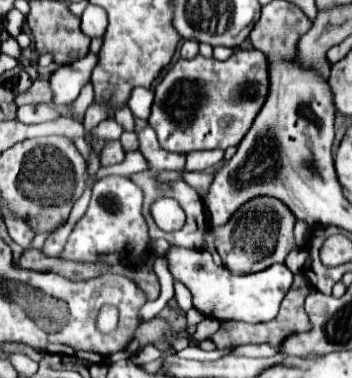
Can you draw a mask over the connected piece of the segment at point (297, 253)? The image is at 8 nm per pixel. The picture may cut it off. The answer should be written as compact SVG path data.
M294 249L294 251L286 257L286 265L292 269L292 273L300 273L306 257L308 257L308 253L306 253L304 249Z

